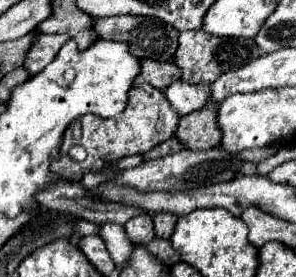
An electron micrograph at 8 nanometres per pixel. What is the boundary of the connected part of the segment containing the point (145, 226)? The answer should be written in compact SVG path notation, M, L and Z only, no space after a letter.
M149 215L133 217L131 221L125 223L125 233L127 233L131 243L147 245L147 241L151 241L155 237L155 233L153 233L153 219Z

